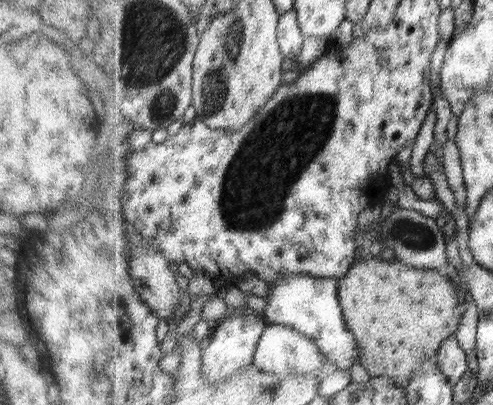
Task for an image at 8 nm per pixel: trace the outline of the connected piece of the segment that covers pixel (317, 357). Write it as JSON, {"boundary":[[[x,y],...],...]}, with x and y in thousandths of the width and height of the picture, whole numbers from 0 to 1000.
{"boundary":[[[548,798],[535,817],[533,832],[527,835],[515,901],[538,921],[552,921],[568,931],[604,923],[645,933],[653,921],[657,877],[645,852],[613,822],[584,805]]]}

